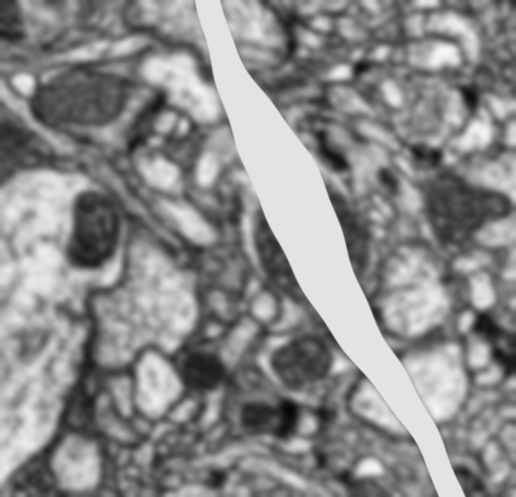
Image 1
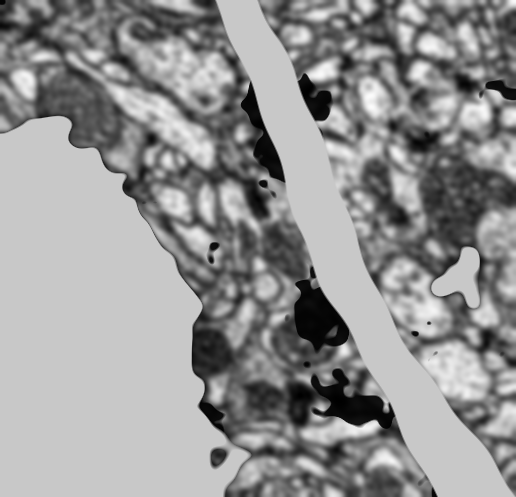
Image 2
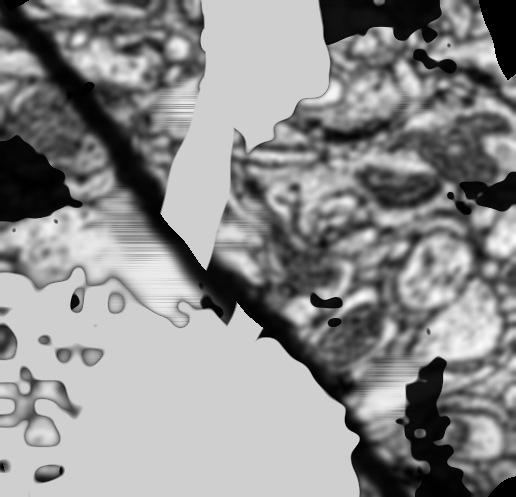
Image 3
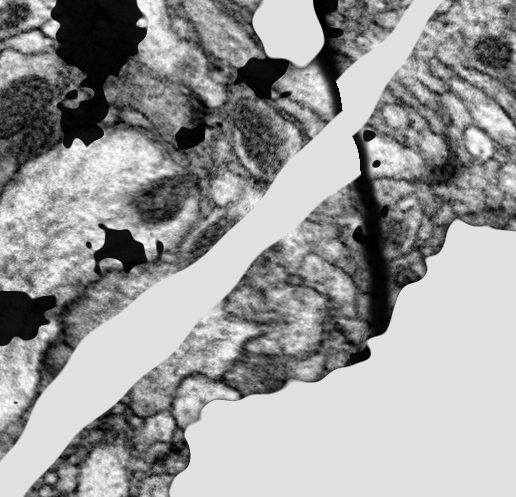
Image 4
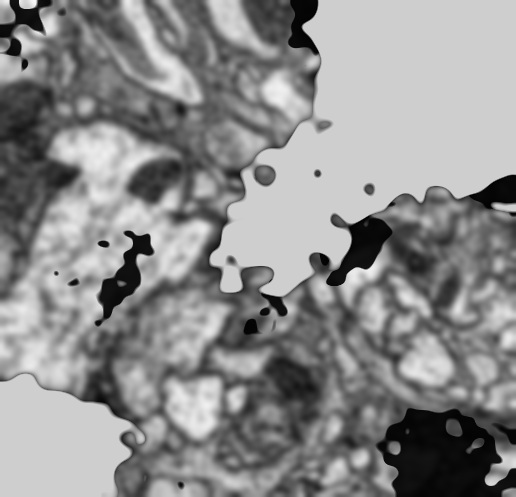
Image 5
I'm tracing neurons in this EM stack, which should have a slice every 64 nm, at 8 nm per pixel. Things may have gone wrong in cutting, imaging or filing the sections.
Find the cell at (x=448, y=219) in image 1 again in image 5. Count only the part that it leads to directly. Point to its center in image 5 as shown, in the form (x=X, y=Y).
(x=456, y=271)

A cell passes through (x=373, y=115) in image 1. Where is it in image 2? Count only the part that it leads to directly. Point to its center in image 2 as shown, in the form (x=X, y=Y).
(x=333, y=118)

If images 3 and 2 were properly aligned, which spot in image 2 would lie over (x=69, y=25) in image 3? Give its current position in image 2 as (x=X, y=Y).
(x=153, y=21)

